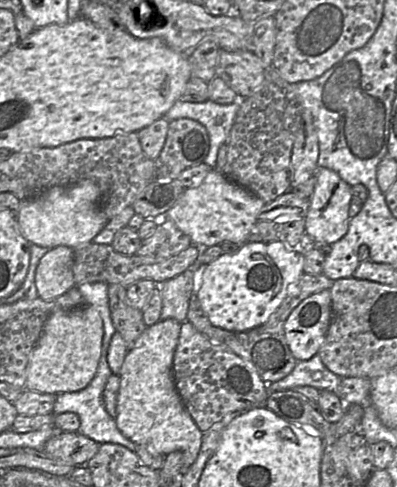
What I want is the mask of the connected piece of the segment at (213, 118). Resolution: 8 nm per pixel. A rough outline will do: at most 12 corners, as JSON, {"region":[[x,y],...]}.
{"region":[[245,97],[220,105],[178,99],[162,118],[201,123],[209,138],[203,163],[213,169]]}

